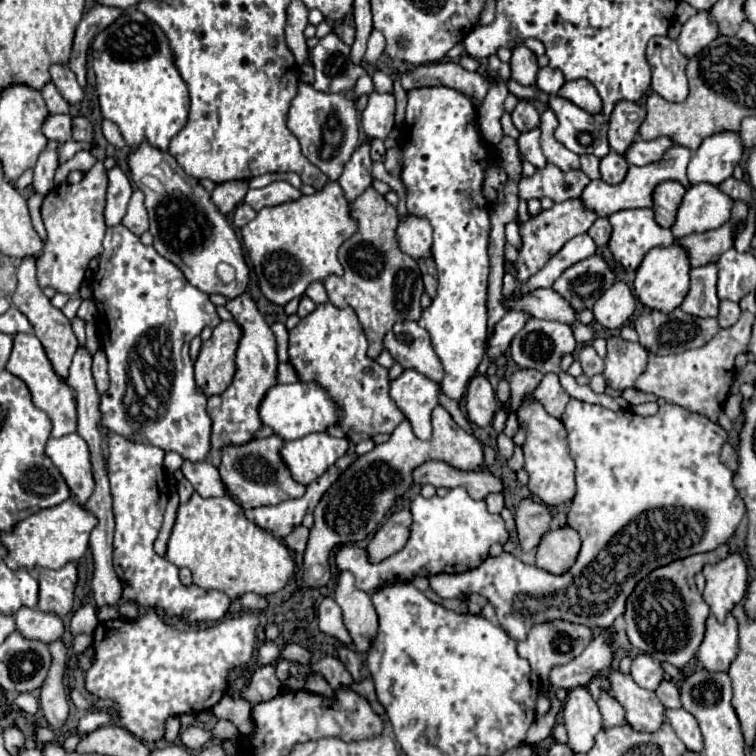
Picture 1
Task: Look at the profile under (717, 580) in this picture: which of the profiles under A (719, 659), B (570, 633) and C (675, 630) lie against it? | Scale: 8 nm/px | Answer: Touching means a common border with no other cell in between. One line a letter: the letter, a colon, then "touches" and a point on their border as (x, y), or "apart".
A: touches (719, 620)
B: apart
C: touches (715, 562)

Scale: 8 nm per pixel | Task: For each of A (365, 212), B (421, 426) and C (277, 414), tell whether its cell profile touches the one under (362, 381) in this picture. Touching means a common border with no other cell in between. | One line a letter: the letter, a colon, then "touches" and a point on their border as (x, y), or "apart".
A: touches (360, 326)
B: touches (394, 401)
C: touches (326, 394)

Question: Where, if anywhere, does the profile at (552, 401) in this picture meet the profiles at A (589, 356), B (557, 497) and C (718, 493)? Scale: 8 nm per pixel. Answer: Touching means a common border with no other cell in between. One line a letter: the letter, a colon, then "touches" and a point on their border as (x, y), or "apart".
A: apart
B: touches (544, 408)
C: touches (565, 407)

